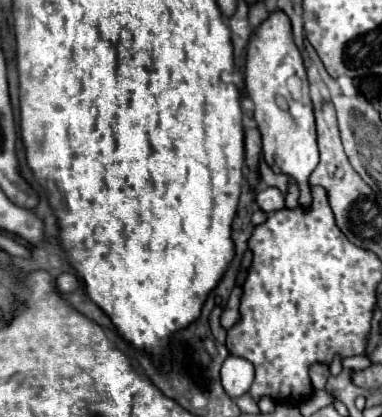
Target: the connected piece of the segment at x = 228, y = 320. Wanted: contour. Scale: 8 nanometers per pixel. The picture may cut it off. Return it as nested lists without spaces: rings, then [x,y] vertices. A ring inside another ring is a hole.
[[[226,307],[224,313],[222,313],[222,317],[220,317],[222,327],[224,327],[224,329],[230,329],[230,327],[234,327],[238,321],[240,321],[240,313],[238,313],[238,309],[230,309],[230,307]]]

